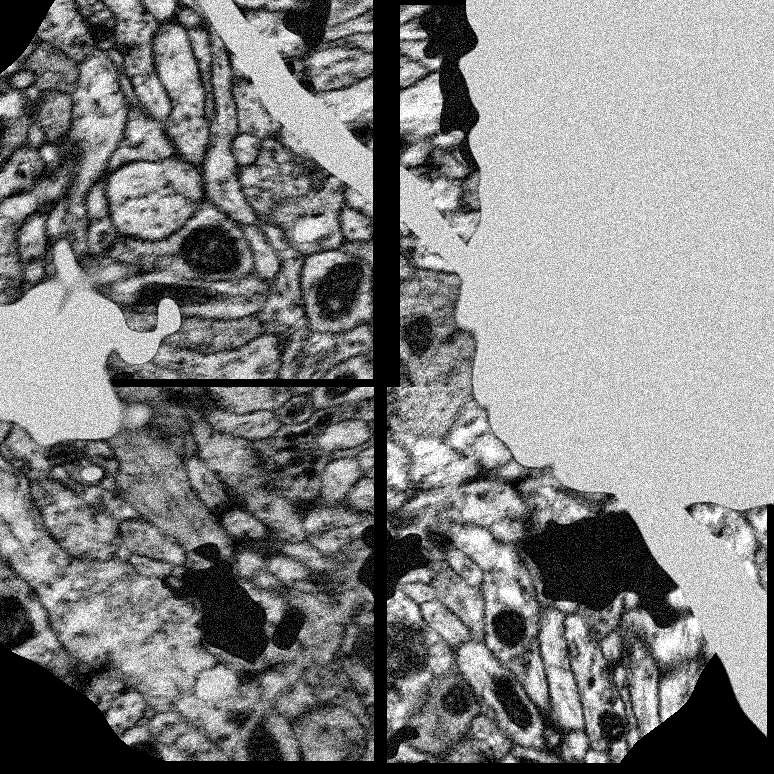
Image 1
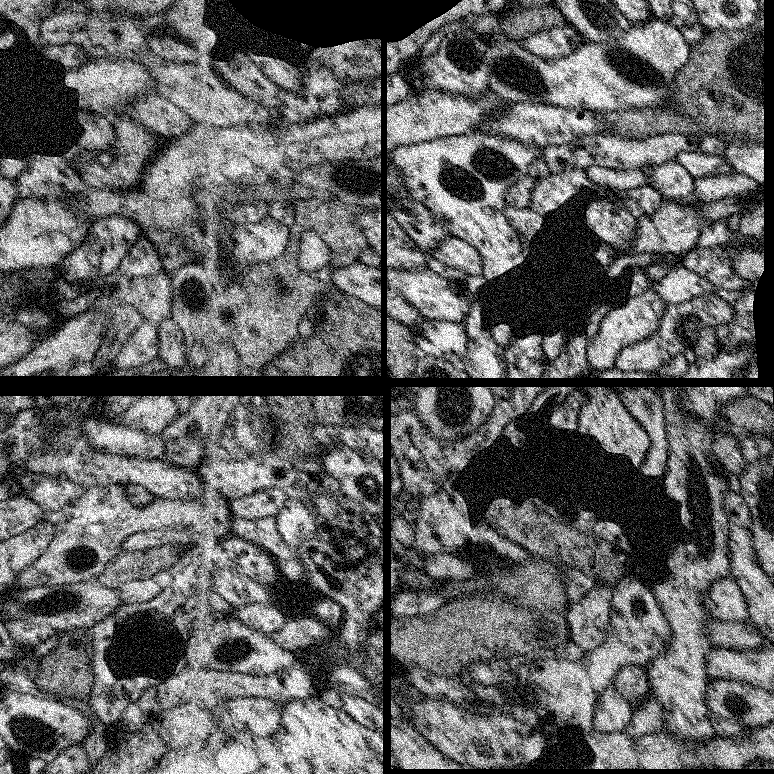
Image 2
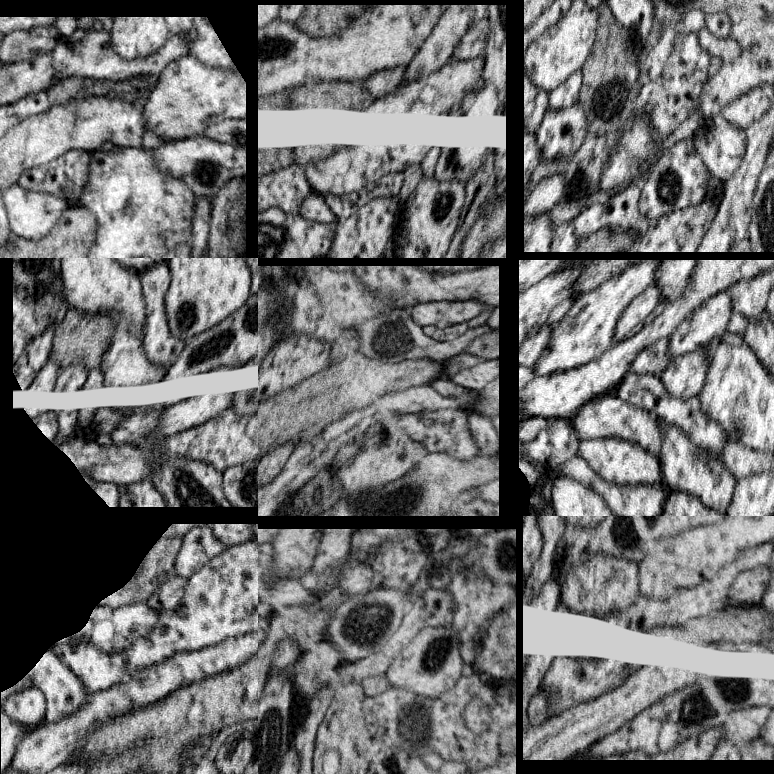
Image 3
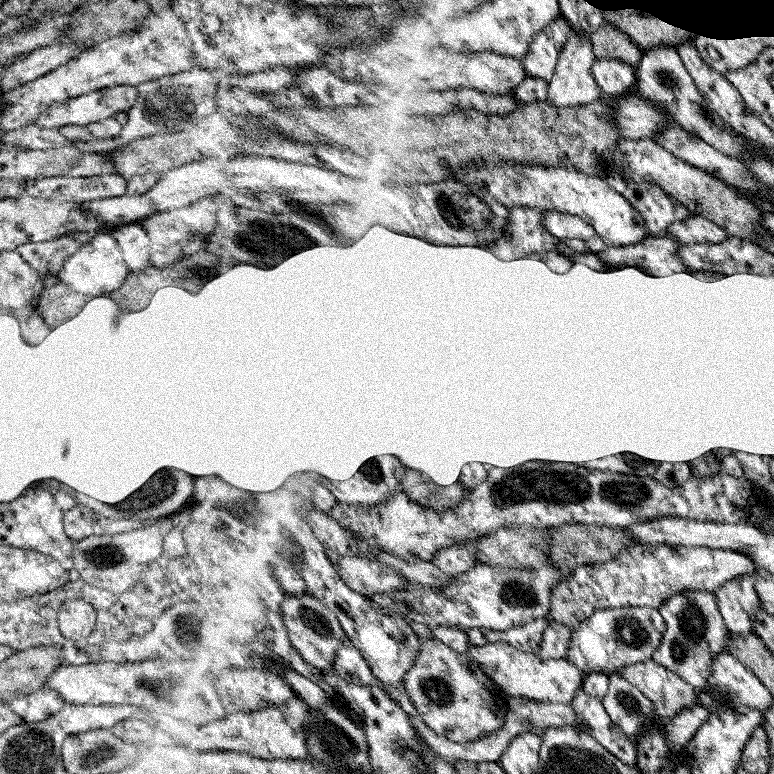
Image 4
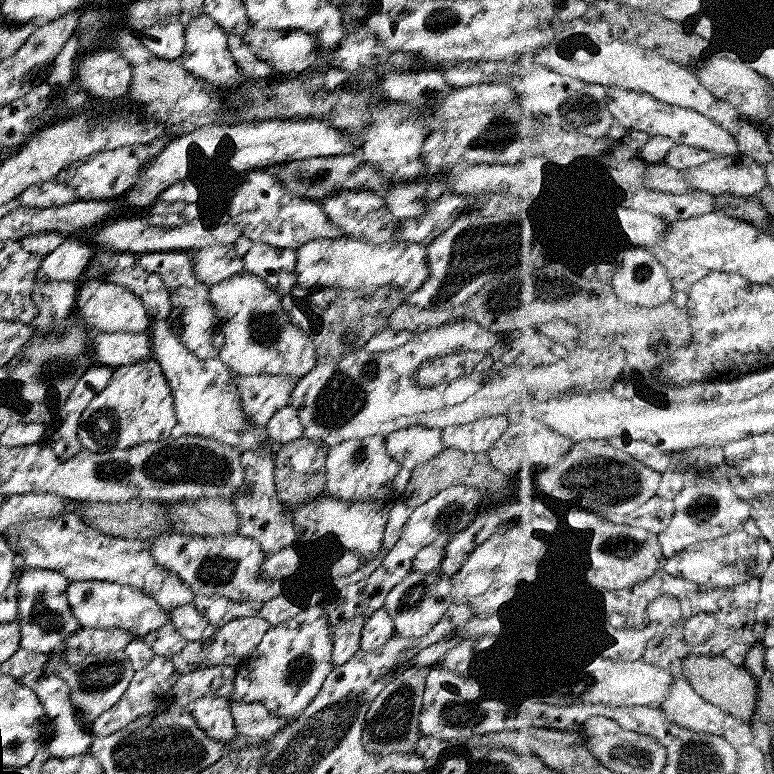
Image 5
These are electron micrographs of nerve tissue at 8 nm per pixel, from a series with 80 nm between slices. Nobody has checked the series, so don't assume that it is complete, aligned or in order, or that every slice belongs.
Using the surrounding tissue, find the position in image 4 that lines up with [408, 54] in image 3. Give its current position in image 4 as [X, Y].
[412, 552]

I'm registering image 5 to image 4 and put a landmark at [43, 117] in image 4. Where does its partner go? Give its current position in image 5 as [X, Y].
[703, 131]

